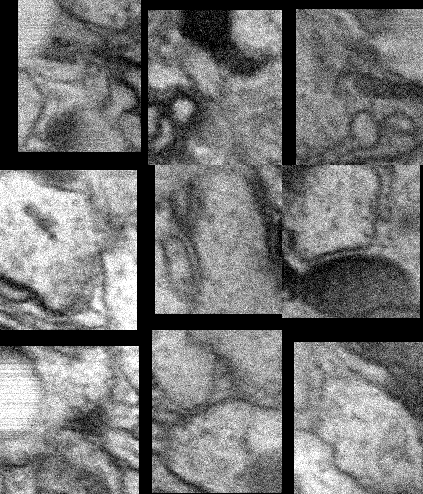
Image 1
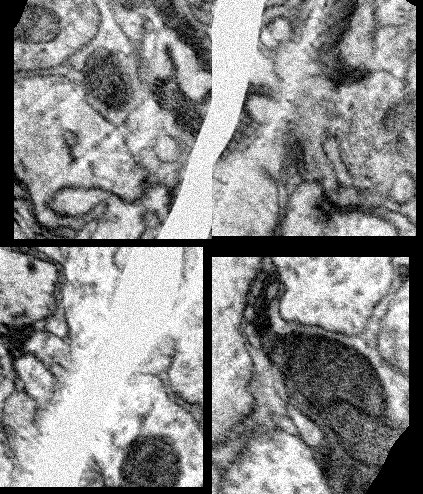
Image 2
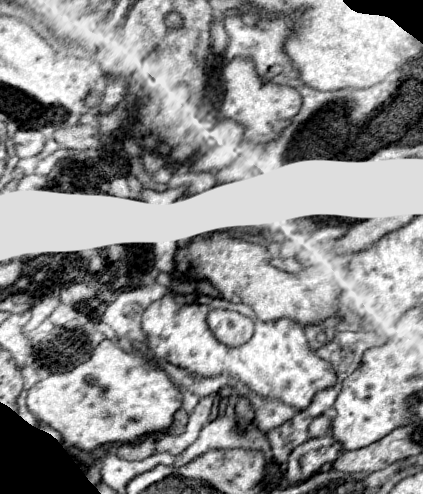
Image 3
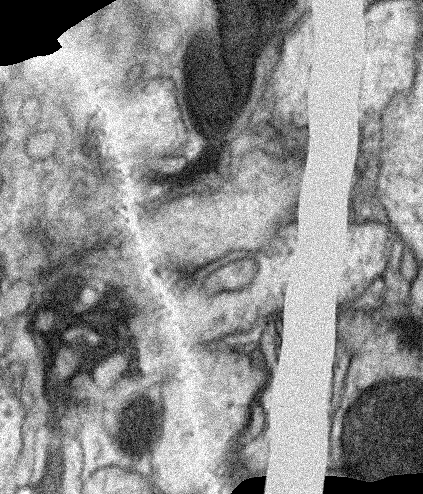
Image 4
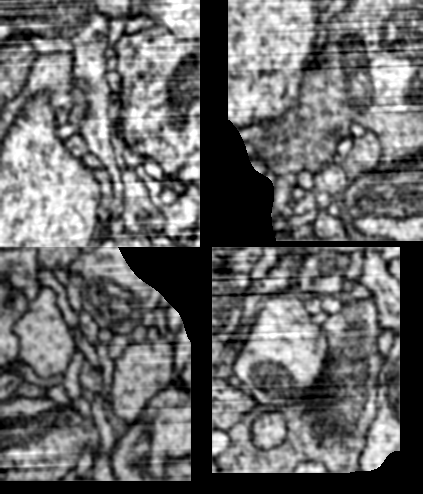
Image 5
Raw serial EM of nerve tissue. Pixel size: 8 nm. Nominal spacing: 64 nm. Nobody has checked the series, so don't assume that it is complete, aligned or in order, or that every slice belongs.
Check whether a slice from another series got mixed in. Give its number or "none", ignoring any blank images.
5

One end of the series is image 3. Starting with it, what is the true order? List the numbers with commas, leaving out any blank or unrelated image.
3, 4, 1, 2

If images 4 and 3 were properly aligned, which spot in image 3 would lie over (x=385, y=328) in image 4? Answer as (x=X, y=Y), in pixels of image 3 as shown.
(x=263, y=454)

